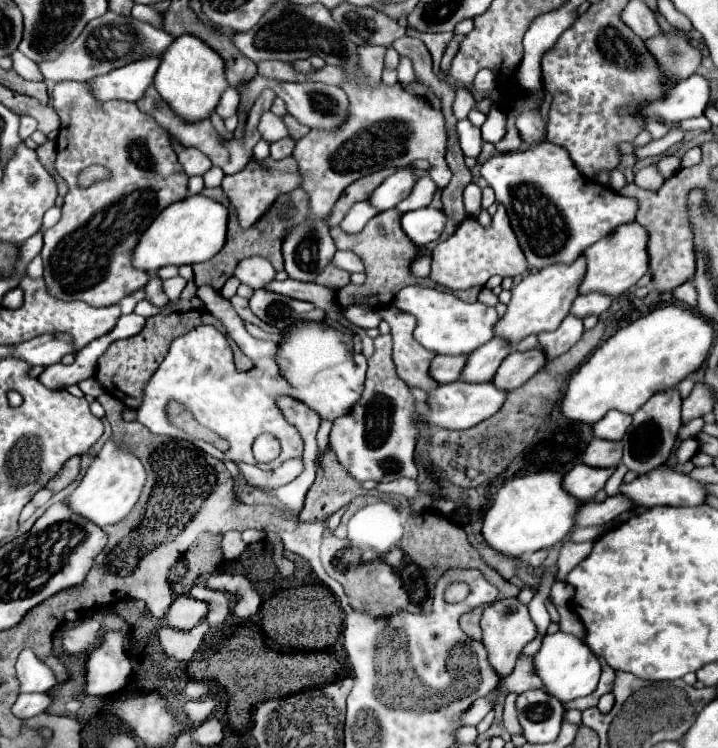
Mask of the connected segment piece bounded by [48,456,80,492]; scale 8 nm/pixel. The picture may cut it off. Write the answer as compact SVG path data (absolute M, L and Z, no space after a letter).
M74 456L74 458L70 458L70 460L62 466L62 470L48 482L48 488L52 488L54 492L66 488L70 482L76 480L78 472L80 472L80 456Z

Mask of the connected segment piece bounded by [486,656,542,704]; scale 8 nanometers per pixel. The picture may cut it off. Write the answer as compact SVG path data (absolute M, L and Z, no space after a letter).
M520 656L518 662L516 662L514 672L510 676L502 678L498 682L498 688L492 694L488 694L486 698L488 698L490 704L496 704L498 694L508 694L508 692L522 694L522 692L532 690L532 688L542 688L540 678L534 674L534 668L532 668L532 656L528 656L528 658Z

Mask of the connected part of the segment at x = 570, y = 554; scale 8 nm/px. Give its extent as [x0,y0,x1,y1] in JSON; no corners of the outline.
[558,540,594,580]

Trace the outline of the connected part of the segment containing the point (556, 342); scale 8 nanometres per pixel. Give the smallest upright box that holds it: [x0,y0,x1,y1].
[538,316,584,360]

